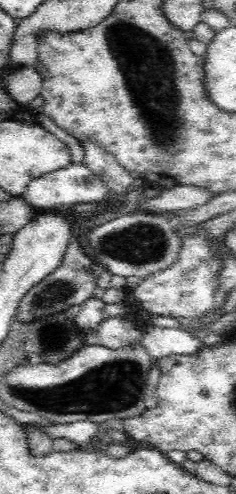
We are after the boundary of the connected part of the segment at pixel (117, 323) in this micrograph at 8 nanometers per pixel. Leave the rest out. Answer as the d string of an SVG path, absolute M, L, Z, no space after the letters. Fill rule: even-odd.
M126 316L104 318L101 325L97 327L97 335L99 335L98 343L111 349L141 342L142 337L138 324Z

